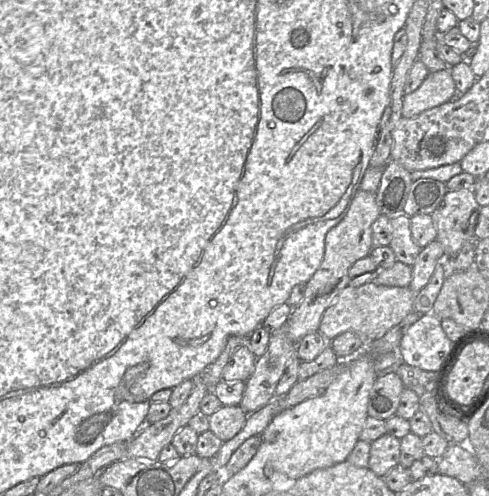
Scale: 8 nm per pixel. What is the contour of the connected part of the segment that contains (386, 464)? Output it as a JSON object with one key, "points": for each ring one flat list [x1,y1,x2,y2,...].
{"points":[[384,434,371,443,368,468,379,477,384,477,392,468,399,465,400,439]]}

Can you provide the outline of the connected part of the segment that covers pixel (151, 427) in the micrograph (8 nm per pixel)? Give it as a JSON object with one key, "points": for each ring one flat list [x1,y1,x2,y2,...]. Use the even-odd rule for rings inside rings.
{"points":[[200,374,194,379,194,388,183,405,172,409,165,419,145,424,129,441,127,459,157,460,162,449,172,442,174,435,200,411,200,403,209,391]]}

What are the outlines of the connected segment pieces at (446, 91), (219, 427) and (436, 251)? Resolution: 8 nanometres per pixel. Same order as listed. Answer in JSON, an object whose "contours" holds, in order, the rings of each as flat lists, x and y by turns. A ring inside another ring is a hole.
{"contours":[[[451,67,430,72,414,92,403,98,402,117,411,118,454,99,457,94]],[[221,406,209,416,209,430,223,443,232,439,245,425,248,414,241,406]],[[435,239,422,248,414,265,413,276,409,287,417,293,429,281,439,261,445,259,445,251,439,240]]]}

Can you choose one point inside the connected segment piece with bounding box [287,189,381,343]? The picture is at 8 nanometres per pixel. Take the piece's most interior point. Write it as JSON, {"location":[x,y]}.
{"location":[350,240]}

